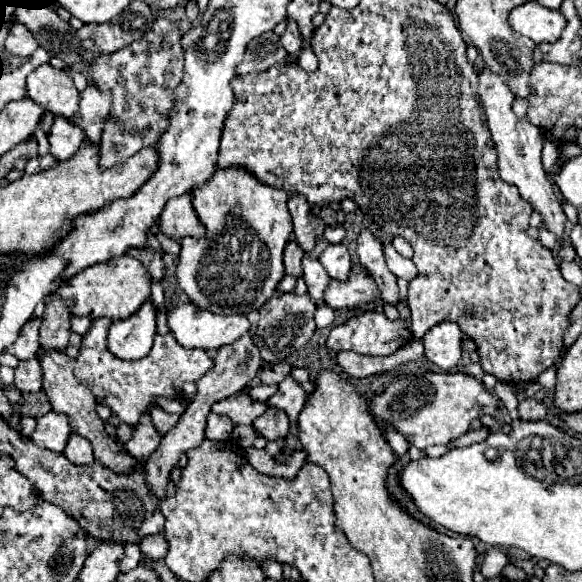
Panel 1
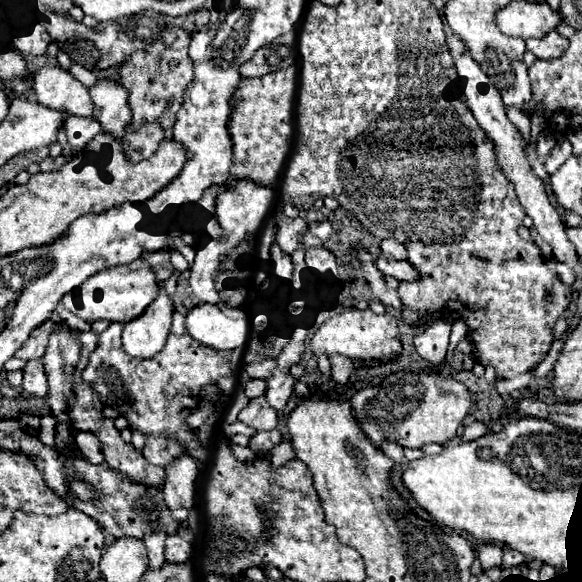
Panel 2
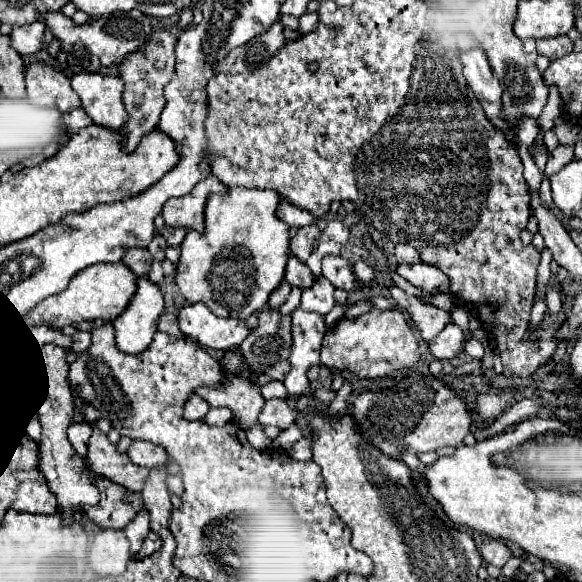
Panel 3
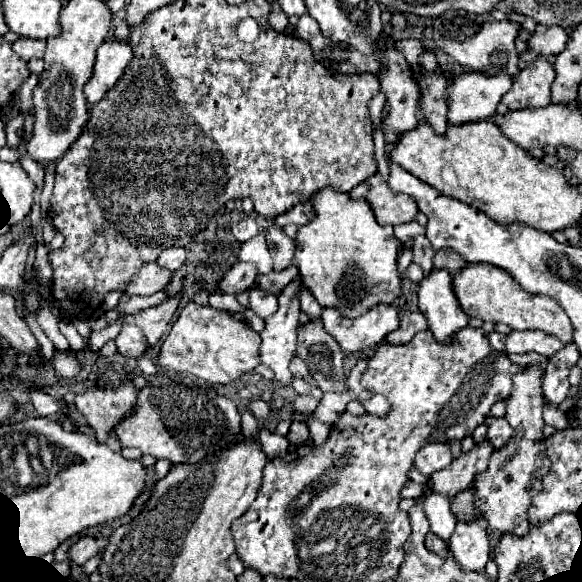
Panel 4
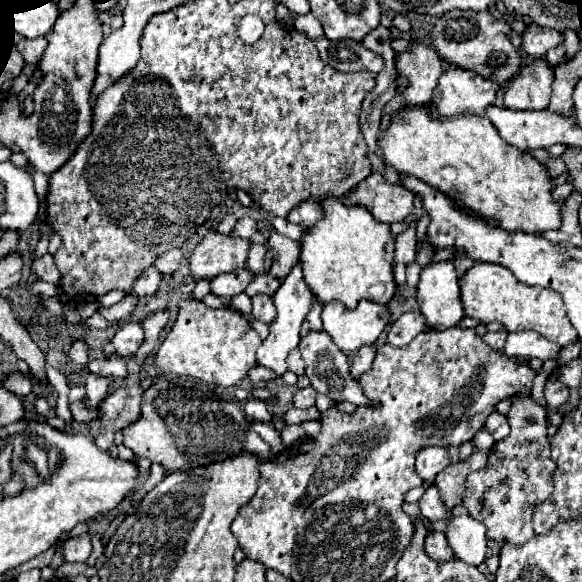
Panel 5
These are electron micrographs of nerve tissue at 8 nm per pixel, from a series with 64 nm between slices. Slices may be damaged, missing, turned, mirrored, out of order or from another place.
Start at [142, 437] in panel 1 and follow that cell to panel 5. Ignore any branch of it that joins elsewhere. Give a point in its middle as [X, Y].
[430, 460]

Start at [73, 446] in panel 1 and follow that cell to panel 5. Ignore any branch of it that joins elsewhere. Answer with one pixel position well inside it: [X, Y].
[496, 425]

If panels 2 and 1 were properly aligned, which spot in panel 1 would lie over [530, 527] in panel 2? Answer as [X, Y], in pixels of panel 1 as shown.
[535, 528]

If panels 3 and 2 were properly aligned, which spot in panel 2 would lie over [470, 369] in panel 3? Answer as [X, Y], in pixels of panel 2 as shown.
[459, 367]

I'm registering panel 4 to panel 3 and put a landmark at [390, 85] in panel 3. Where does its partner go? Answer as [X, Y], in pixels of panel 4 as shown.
[191, 85]

